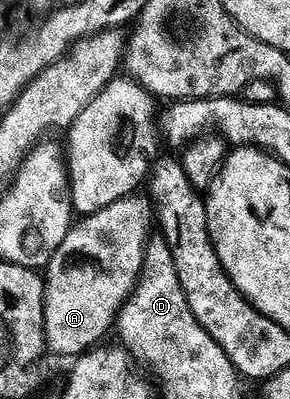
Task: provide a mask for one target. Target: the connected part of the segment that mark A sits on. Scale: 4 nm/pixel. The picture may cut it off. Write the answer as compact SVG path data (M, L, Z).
M129 197L126 199L119 199L114 205L110 205L106 209L102 209L98 213L81 218L79 222L71 228L65 241L63 241L61 248L58 249L56 255L54 255L53 260L50 261L48 267L46 268L46 282L45 287L45 305L47 309L47 346L53 351L56 350L60 355L72 355L71 357L79 357L95 348L97 345L103 344L104 338L108 335L108 330L115 328L117 326L118 320L120 318L121 311L129 303L129 300L136 293L137 287L139 287L144 274L144 266L146 260L149 258L149 248L150 240L153 238L152 235L152 223L154 227L154 207L147 198L136 199L140 197Z

